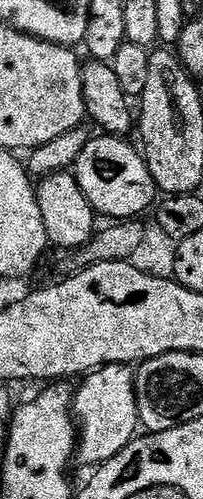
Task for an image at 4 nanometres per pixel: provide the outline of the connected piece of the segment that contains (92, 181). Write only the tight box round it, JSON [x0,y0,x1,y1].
[72,135,156,223]

